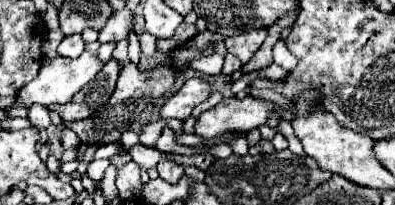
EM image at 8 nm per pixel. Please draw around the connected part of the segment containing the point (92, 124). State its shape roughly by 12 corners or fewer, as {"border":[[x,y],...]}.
{"border":[[197,32],[141,70],[123,66],[115,92],[71,128],[85,144],[111,144],[149,104],[175,94],[191,60],[227,54],[221,34]]}

